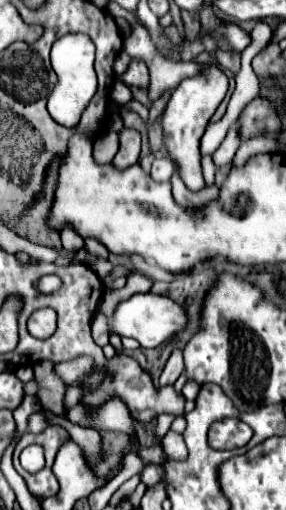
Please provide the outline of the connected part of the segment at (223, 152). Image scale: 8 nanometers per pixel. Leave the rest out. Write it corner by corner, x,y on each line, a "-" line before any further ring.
230,126
224,142
220,144
220,148
214,152
212,160
214,160
214,166
220,168
220,166
230,166
232,160
234,160
234,154
240,146
240,138
238,138
238,128
236,126

